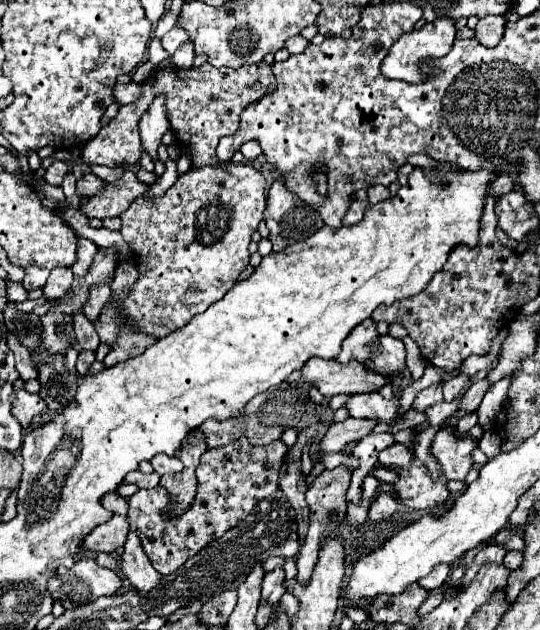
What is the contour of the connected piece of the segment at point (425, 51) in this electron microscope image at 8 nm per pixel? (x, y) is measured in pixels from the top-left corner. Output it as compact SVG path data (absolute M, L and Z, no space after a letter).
M436 18L430 24L424 24L420 30L402 34L398 42L394 42L394 46L388 50L386 58L382 60L380 72L386 78L392 80L404 80L404 82L426 82L430 78L430 74L422 72L422 62L430 60L430 58L442 58L446 56L446 52L450 50L452 42L456 40L456 28L454 22L450 22L450 18Z

